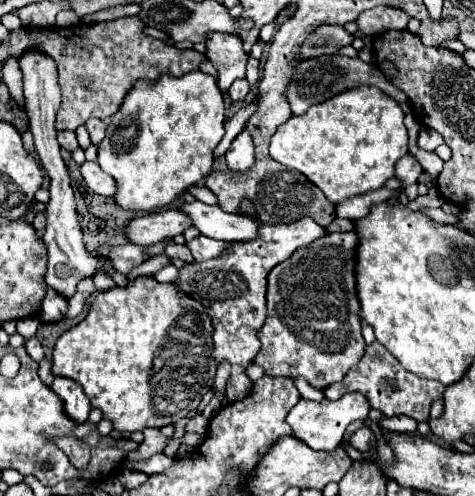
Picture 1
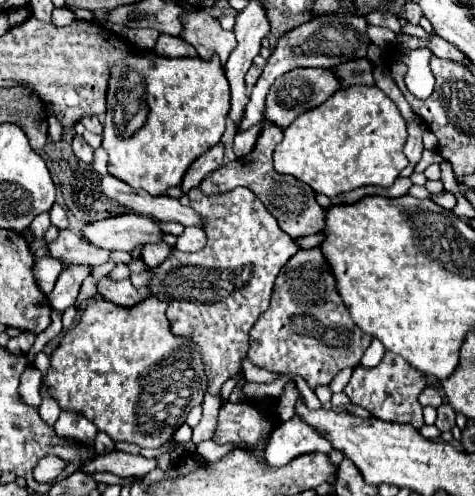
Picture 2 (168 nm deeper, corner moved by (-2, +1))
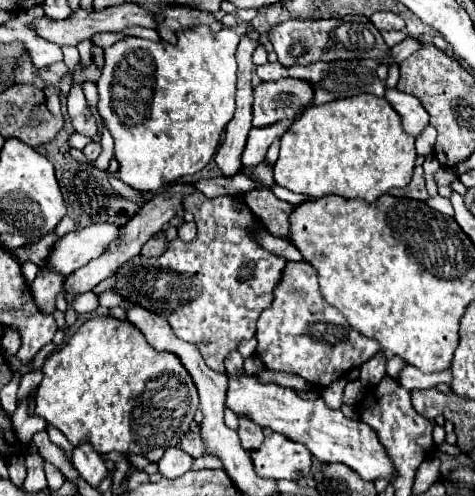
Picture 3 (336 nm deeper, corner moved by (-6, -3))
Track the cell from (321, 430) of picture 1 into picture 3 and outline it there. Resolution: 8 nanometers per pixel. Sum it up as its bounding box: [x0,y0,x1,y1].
[249,434,311,480]

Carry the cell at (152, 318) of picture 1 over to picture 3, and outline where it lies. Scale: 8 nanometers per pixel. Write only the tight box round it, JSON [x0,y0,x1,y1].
[35,316,199,462]

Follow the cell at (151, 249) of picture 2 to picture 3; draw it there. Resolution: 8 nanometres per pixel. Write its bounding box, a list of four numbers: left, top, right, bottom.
[141,236,165,258]

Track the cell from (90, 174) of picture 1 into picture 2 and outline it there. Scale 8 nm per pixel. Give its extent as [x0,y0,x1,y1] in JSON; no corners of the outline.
[99,174,207,228]

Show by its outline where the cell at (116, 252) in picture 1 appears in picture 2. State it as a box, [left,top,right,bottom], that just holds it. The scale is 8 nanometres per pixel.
[49,230,111,266]

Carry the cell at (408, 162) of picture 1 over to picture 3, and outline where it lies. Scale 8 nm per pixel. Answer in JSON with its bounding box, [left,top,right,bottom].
[385,88,429,136]

